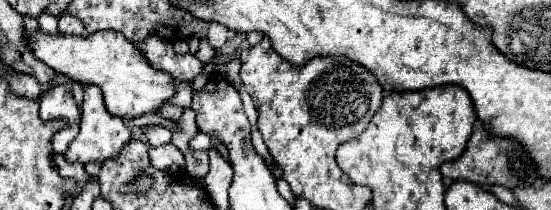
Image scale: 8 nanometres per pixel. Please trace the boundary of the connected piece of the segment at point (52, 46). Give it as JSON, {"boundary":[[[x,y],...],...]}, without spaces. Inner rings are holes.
{"boundary":[[[101,30],[91,36],[49,36],[37,32],[35,36],[27,34],[27,40],[35,56],[55,72],[81,84],[97,84],[103,90],[105,106],[113,116],[133,120],[143,114],[155,114],[175,96],[175,80],[171,80],[167,72],[153,68],[143,52],[121,32]]]}

